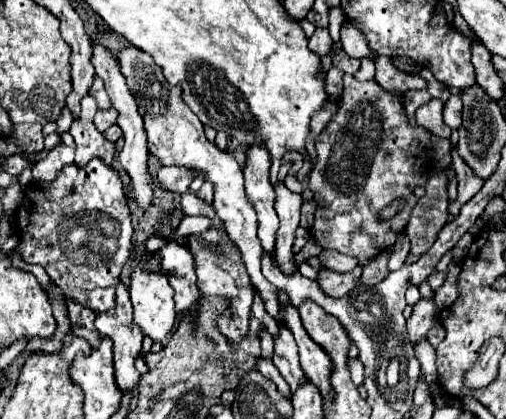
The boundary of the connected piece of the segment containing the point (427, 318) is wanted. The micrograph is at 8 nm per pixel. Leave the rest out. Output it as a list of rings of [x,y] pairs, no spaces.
[[[421,298],[415,306],[413,306],[413,314],[409,316],[407,320],[407,334],[409,334],[409,340],[413,344],[421,342],[423,338],[427,338],[427,332],[435,326],[435,322],[439,320],[437,318],[439,314],[439,308],[433,300],[425,300]]]

